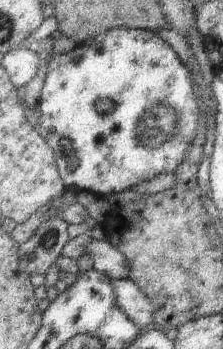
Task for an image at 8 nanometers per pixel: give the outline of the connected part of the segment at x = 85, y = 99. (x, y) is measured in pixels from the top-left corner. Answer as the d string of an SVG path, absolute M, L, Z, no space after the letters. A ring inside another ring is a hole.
M116 28L101 33L94 40L98 42L98 47L79 45L72 53L52 57L46 67L44 86L38 101L41 114L37 126L42 137L55 150L59 172L67 189L76 192L86 190L101 197L132 190L150 177L175 173L184 163L197 136L201 107L192 71L159 33ZM100 99L114 101L116 111L106 115L98 113L96 105ZM62 139L71 142L77 163L74 169L70 167L70 157L62 151Z

